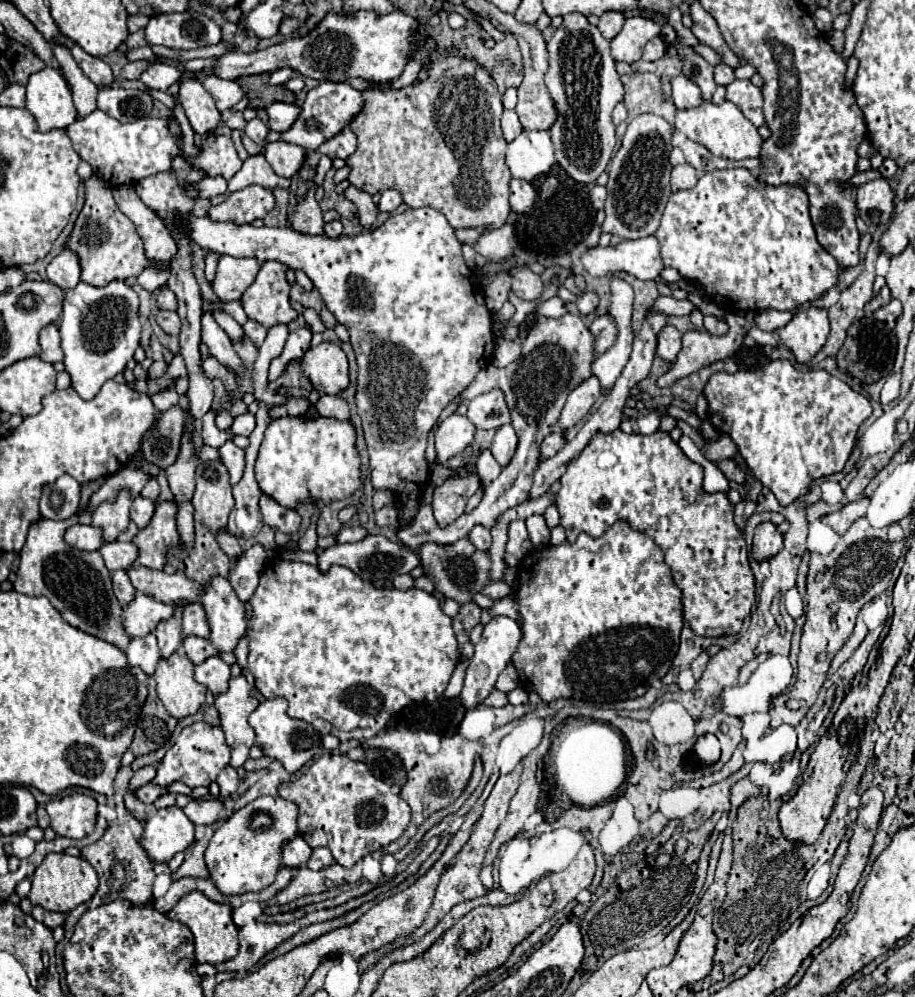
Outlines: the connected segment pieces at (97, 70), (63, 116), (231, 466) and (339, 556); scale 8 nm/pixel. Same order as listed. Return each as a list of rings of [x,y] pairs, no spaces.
[[[73,46],[71,48],[71,56],[75,58],[77,66],[83,70],[83,74],[97,86],[101,84],[111,84],[113,82],[113,72],[109,68],[109,64],[105,64],[101,58],[89,56],[81,46]]]
[[[43,68],[27,84],[27,110],[35,116],[41,132],[67,128],[75,122],[77,112],[61,70]]]
[[[229,440],[219,448],[219,454],[221,454],[221,462],[227,466],[231,474],[231,486],[235,486],[243,478],[243,472],[245,472],[245,450],[237,448]]]
[[[377,534],[377,536],[367,536],[365,540],[353,542],[353,544],[335,544],[331,548],[327,548],[323,554],[319,554],[319,570],[329,570],[333,564],[345,566],[345,568],[353,570],[359,578],[373,582],[373,580],[393,580],[399,574],[409,574],[413,568],[417,568],[421,564],[421,560],[405,544],[393,542],[393,540]]]

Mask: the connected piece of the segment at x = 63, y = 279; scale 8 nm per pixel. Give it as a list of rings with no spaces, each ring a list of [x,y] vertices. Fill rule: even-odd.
[[[65,248],[57,258],[53,258],[47,266],[47,278],[57,284],[61,290],[71,290],[77,286],[81,276],[81,264],[77,252]]]

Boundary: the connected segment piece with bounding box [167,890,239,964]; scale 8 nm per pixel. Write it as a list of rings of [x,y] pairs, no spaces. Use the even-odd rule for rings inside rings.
[[[189,892],[185,894],[175,906],[173,910],[167,914],[171,920],[177,920],[181,924],[185,924],[195,938],[195,958],[197,962],[207,962],[207,964],[219,964],[219,962],[227,962],[231,958],[237,956],[239,952],[239,940],[237,940],[237,926],[231,918],[231,906],[229,904],[221,904],[221,902],[213,902],[209,900],[203,892]]]

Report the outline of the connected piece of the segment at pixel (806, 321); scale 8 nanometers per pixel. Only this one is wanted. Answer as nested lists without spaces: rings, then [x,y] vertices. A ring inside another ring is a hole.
[[[815,306],[799,310],[795,318],[779,330],[779,336],[783,344],[793,350],[797,362],[807,364],[829,338],[827,310]]]

